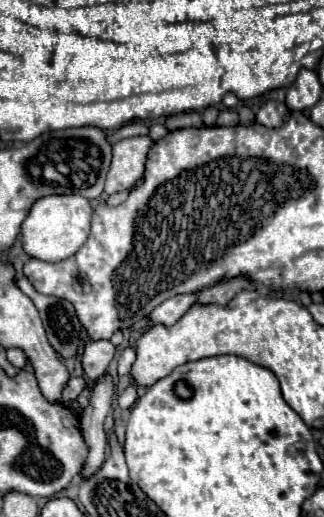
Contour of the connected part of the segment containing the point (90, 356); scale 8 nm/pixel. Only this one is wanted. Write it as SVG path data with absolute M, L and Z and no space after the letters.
M108 339L88 341L84 345L84 353L82 353L82 361L80 361L82 369L86 373L86 379L92 381L92 379L100 377L108 369L114 353L116 353L116 349Z

